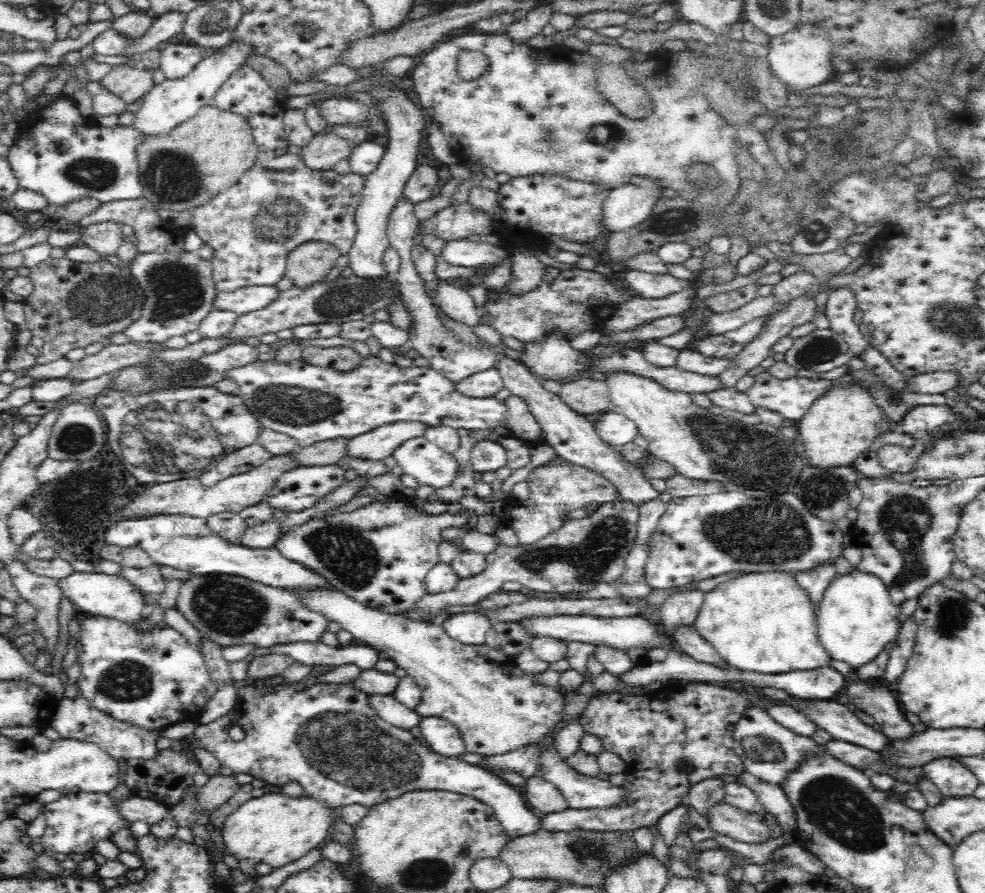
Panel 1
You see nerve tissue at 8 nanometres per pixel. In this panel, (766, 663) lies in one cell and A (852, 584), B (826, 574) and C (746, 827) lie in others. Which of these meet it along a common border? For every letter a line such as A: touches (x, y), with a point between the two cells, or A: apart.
A: touches (817, 635)
B: touches (803, 589)
C: apart

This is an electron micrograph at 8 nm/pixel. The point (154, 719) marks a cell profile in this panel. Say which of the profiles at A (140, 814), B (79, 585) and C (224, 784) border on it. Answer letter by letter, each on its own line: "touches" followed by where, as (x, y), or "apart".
A: apart
B: touches (109, 618)
C: apart

